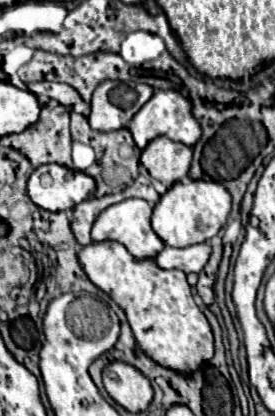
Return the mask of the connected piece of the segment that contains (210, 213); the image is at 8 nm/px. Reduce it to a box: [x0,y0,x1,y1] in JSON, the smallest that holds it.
[151,178,231,248]

